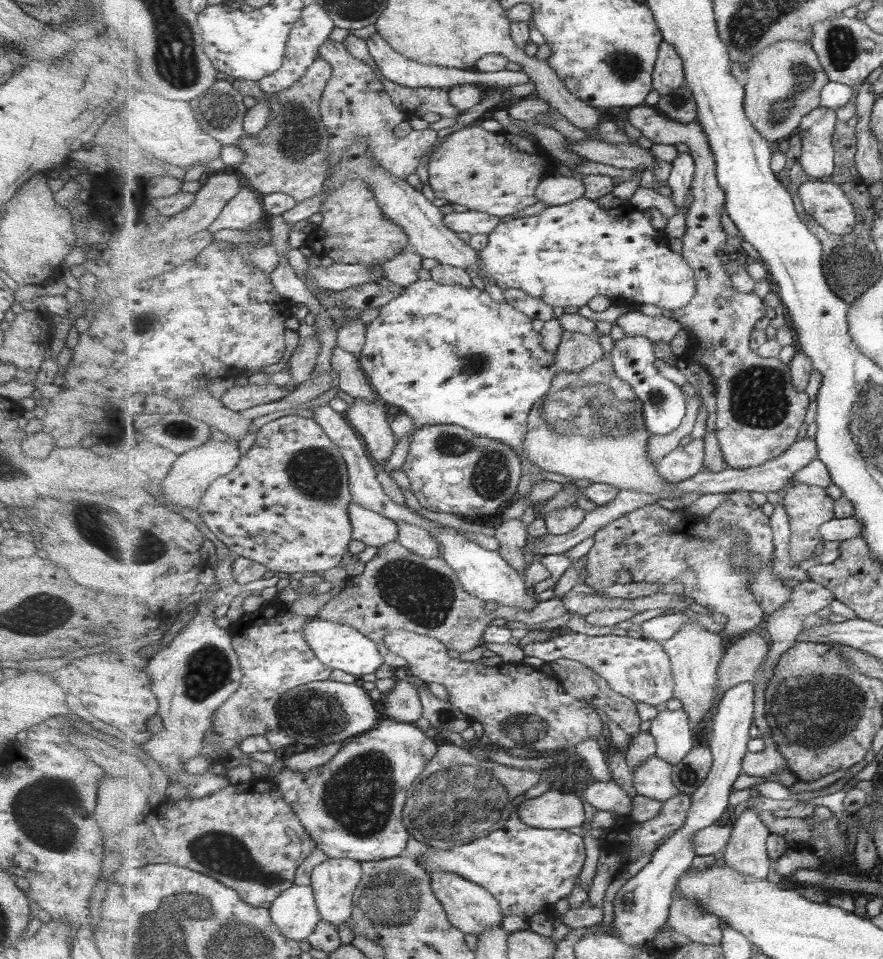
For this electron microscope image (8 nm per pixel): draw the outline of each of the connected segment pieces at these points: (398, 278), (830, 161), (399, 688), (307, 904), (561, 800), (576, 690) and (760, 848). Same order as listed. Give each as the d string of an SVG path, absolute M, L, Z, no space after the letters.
M406 249L403 253L383 263L381 267L385 279L405 290L419 281L419 272L423 270L421 262L423 262L423 257L420 254L412 249Z
M820 106L805 116L798 128L804 139L800 161L811 177L823 180L835 174L837 152L834 134L837 123L835 110Z
M399 680L384 701L384 716L393 720L414 723L424 717L424 706L418 687L405 680Z
M293 885L270 908L275 924L291 940L308 940L322 921L312 886Z
M559 789L519 801L515 813L533 828L567 830L585 822L585 806L581 798L575 793L560 792Z
M559 658L549 662L552 670L556 674L558 680L563 683L565 690L572 693L579 700L592 703L601 711L607 714L608 718L614 721L623 731L630 737L637 736L641 732L642 718L638 713L637 703L630 698L615 692L612 686L600 674L597 674L592 668L581 664L579 661L569 658Z
M745 808L732 827L730 841L724 848L725 864L755 878L767 878L771 866L767 854L767 838L771 832L767 824L759 820L756 811Z

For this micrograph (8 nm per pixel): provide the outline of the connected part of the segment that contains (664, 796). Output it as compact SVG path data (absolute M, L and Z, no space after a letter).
M656 755L634 768L634 787L638 794L665 802L683 793L672 779L674 766Z

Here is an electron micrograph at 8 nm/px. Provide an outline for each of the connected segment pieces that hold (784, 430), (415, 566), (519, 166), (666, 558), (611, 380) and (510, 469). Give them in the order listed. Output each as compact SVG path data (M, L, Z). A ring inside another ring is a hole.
M641 105L627 111L627 125L631 130L639 130L643 136L654 144L675 145L683 143L687 145L693 158L696 169L691 185L694 200L688 205L687 232L681 239L683 242L682 255L689 261L697 275L697 294L693 300L683 308L675 310L672 317L678 320L687 330L690 345L686 350L687 362L693 361L707 367L713 375L717 391L718 413L716 418L715 432L719 437L719 444L724 452L724 459L731 468L753 468L768 463L785 454L797 442L797 436L801 432L801 426L805 422L805 414L809 412L811 398L809 393L801 392L793 382L792 368L790 363L783 363L779 358L767 358L759 356L757 350L749 346L751 332L756 324L766 317L768 306L757 296L754 291L739 293L733 288L731 282L731 255L719 255L719 248L726 244L730 236L725 232L722 225L722 214L726 213L726 192L721 188L716 175L716 156L709 144L709 138L705 134L704 126L697 118L693 122L684 123L665 115L656 106Z
M398 541L378 548L377 555L366 563L364 571L349 577L347 586L340 590L317 615L321 620L336 621L357 628L378 644L385 663L392 669L406 669L406 659L387 648L385 637L397 630L407 630L430 636L444 642L457 652L471 652L484 641L484 634L493 620L499 618L525 623L541 624L567 613L561 597L541 601L531 612L521 607L501 607L487 610L485 601L467 592L454 568L442 558L415 554Z
M467 126L447 136L446 140L432 152L431 161L428 163L429 185L435 196L444 198L449 203L461 204L474 211L486 212L495 216L509 216L527 206L533 206L539 201L536 197L537 187L543 183L545 177L557 169L553 163L553 156L545 152L537 141L533 132L489 132L488 129L478 126Z
M745 490L728 494L727 500L708 516L686 514L683 509L684 515L681 516L673 511L654 503L601 528L593 537L595 546L587 554L587 589L603 590L617 584L621 570L628 570L635 582L681 582L685 586L683 594L712 612L727 617L721 634L729 644L733 644L761 626L766 617L750 587L752 576L729 562L729 553L735 549L736 540L725 529L737 527L746 532L751 555L762 555L763 563L769 563L776 553L770 517Z
M610 357L600 360L581 372L565 372L556 376L552 387L543 399L536 402L528 418L528 435L524 449L528 458L542 470L559 473L571 480L585 479L593 484L607 484L619 490L637 490L663 499L681 502L683 491L675 491L675 482L661 477L658 464L648 455L648 442L653 435L646 428L644 404L637 399L632 385L615 372Z
M454 424L427 425L412 432L412 444L402 468L411 480L411 492L420 505L433 512L449 513L461 518L489 516L505 508L519 492L517 486L526 472L520 454L504 442L476 435Z

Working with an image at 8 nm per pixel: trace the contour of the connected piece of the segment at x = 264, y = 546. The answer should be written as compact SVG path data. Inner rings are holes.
M290 414L259 429L246 445L237 468L214 482L197 512L235 557L253 560L273 572L321 574L329 568L342 567L343 554L348 552L349 542L354 540L352 518L349 517L352 502L348 464L340 446L314 417Z

